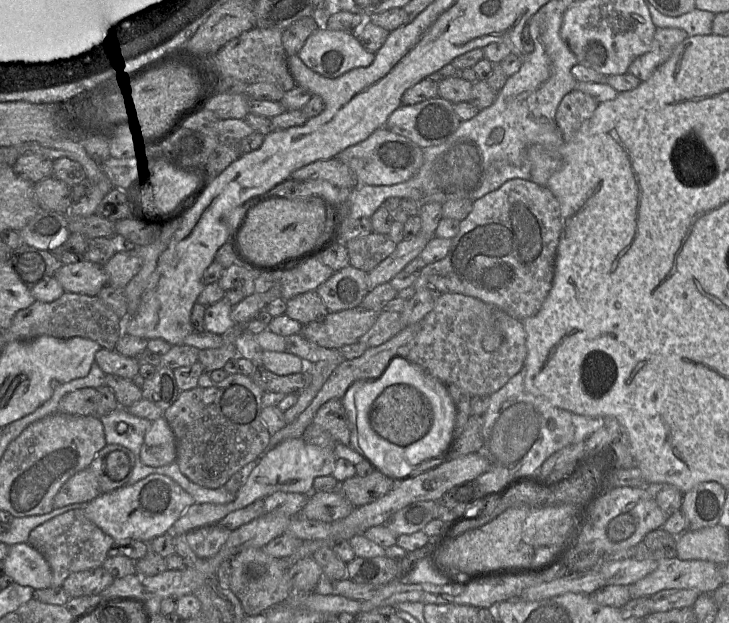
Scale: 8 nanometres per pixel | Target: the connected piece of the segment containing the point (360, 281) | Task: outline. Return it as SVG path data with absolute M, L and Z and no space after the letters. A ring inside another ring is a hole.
M351 265L334 272L316 289L328 312L356 308L368 292L368 273Z

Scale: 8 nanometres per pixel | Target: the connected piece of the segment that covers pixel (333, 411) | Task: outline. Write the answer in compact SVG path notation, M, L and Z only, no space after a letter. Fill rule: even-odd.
M333 399L324 403L318 409L313 423L329 432L336 443L350 445L350 428L341 400Z

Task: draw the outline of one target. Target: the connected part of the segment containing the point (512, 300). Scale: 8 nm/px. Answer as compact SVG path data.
M519 178L508 180L497 190L490 192L473 202L472 211L464 220L460 221L458 234L452 239L451 247L446 257L426 265L418 275L413 287L415 291L418 289L428 288L430 290L437 291L439 294L459 293L475 297L485 303L501 309L513 318L522 321L525 318L533 316L539 311L552 287L561 229L562 223L560 205L547 186L540 186L531 180Z

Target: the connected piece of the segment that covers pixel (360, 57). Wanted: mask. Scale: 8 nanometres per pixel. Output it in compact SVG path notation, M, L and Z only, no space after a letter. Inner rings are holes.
M322 23L307 38L297 55L310 69L328 78L339 77L354 68L367 67L375 58L375 53L362 47L355 33L330 30Z

